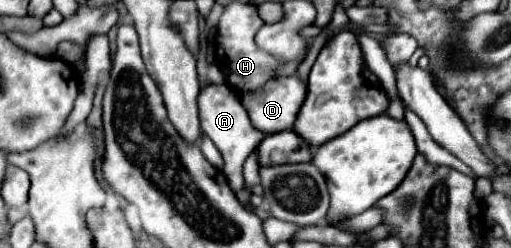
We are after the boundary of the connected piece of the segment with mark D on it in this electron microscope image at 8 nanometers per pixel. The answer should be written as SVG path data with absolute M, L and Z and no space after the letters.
M289 76L289 78L271 78L261 88L241 92L237 96L247 110L251 124L257 130L261 130L263 134L275 134L275 132L283 132L283 130L293 128L295 116L297 116L303 100L305 100L305 94L307 94L307 86L297 76Z

